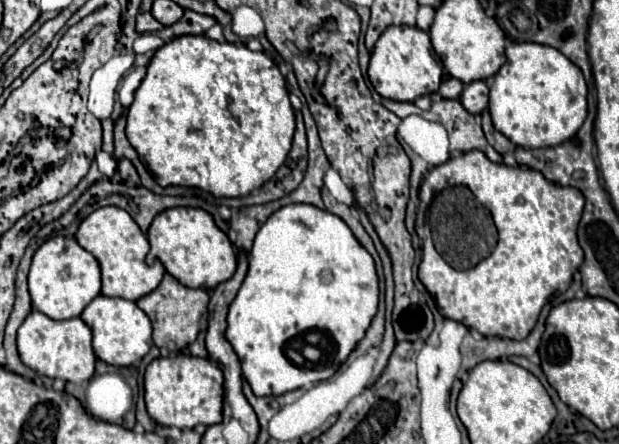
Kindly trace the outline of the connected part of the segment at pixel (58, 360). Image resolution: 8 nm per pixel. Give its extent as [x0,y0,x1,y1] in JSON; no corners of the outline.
[18,310,96,384]

